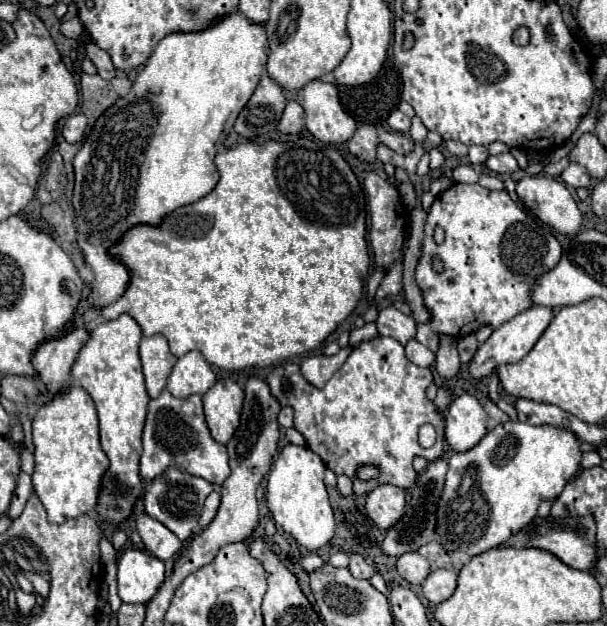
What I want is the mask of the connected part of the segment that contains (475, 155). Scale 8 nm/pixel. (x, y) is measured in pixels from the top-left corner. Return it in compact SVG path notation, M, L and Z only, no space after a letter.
M472 145L468 157L470 157L470 163L472 163L472 165L478 165L478 163L484 163L484 161L488 159L488 151L486 151L486 147Z

